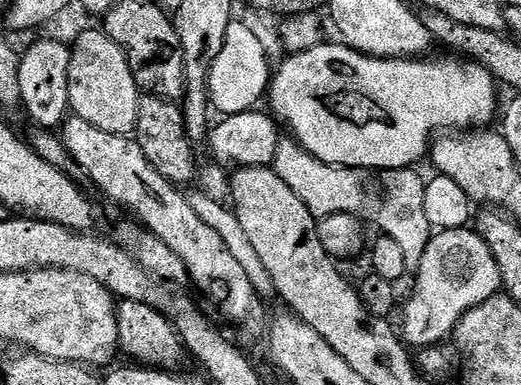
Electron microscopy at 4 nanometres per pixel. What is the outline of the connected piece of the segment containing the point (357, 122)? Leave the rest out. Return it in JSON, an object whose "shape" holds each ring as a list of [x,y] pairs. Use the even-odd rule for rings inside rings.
{"shape":[[[346,44],[339,46],[314,46],[308,50],[302,50],[299,54],[292,54],[284,57],[278,63],[270,81],[269,100],[271,98],[270,113],[284,127],[286,125],[292,130],[294,139],[300,146],[304,146],[317,160],[321,160],[330,166],[349,166],[356,170],[372,172],[371,170],[384,170],[390,172],[393,170],[405,170],[414,167],[414,162],[419,162],[428,157],[433,139],[440,132],[467,132],[472,128],[483,128],[488,125],[487,122],[495,114],[495,105],[499,98],[495,95],[495,86],[497,80],[488,70],[479,63],[472,60],[464,60],[459,56],[447,56],[451,58],[439,58],[434,62],[431,56],[416,56],[413,58],[373,58],[369,54],[362,54],[359,50],[353,50]]]}

